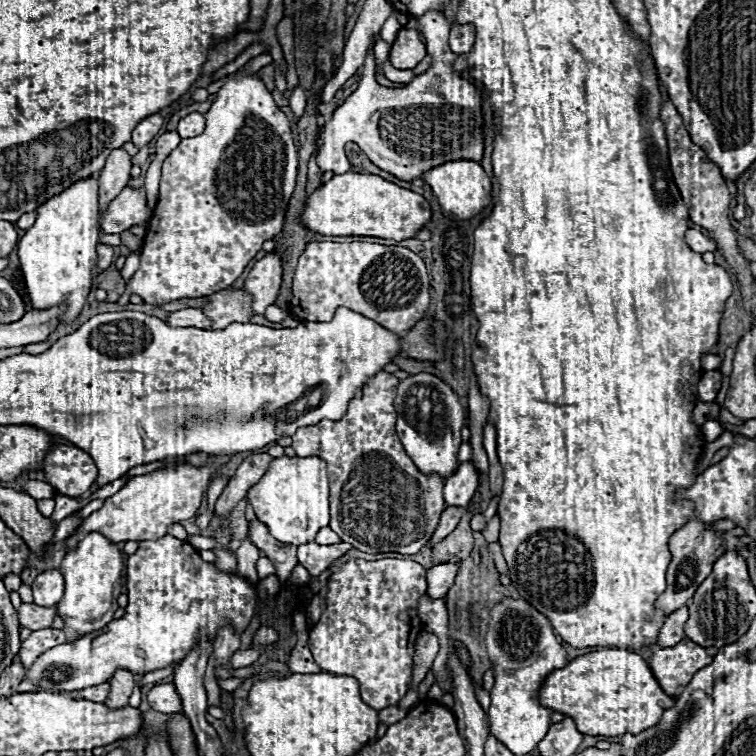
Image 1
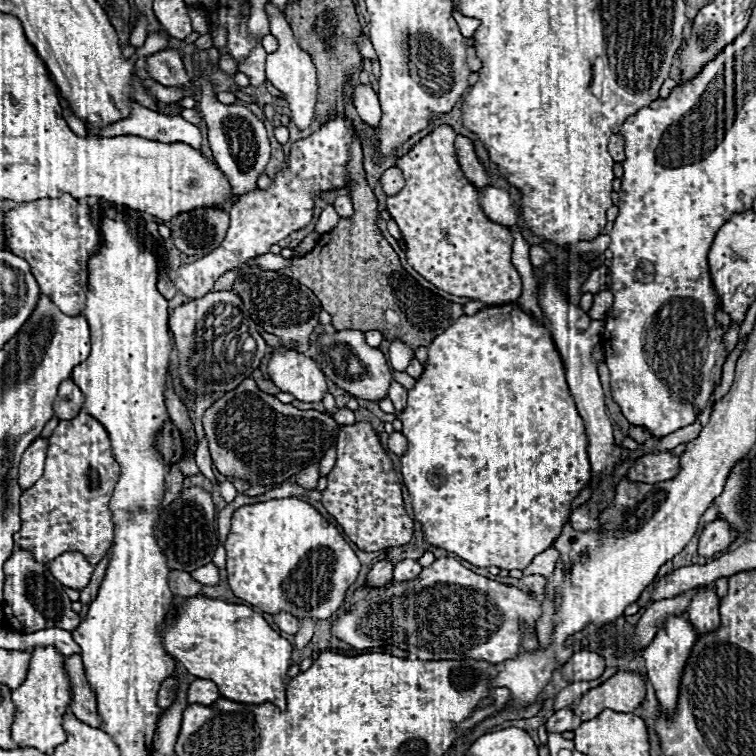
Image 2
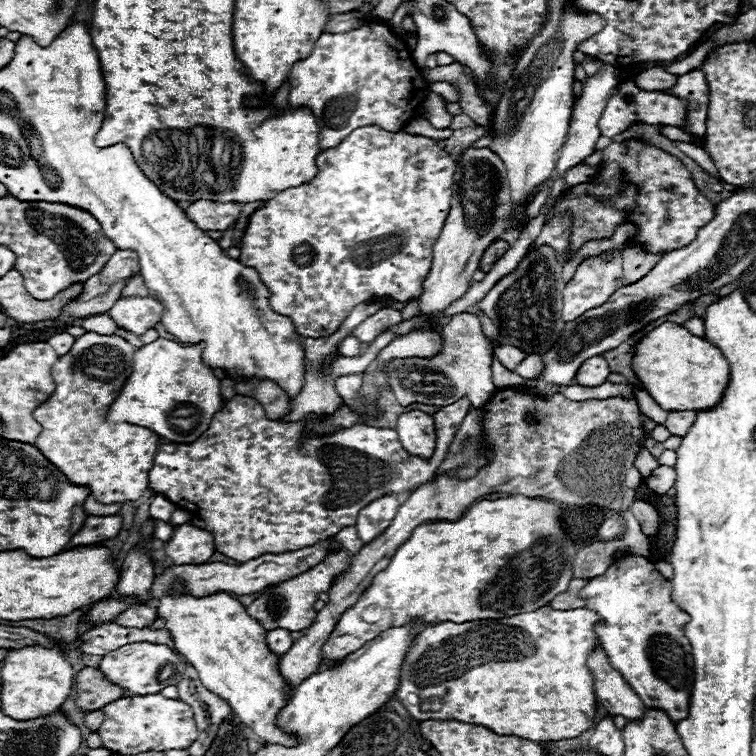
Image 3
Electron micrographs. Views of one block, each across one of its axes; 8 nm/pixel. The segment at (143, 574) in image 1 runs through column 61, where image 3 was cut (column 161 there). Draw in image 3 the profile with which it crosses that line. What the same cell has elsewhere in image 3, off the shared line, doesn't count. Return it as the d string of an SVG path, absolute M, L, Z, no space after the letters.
M134 642L104 654L98 664L98 670L104 674L108 682L124 688L128 694L144 696L144 694L156 694L166 686L176 686L184 678L184 660L164 644Z

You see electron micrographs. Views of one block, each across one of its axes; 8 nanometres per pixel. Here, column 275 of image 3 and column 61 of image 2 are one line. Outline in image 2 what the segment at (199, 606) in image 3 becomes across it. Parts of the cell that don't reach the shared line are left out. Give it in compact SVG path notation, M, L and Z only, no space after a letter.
M54 646L34 648L26 680L12 692L12 702L16 706L16 720L12 726L12 738L18 746L32 746L42 752L56 748L66 742L66 730L62 728L62 718L70 706L72 688L70 678L64 670L64 656Z

